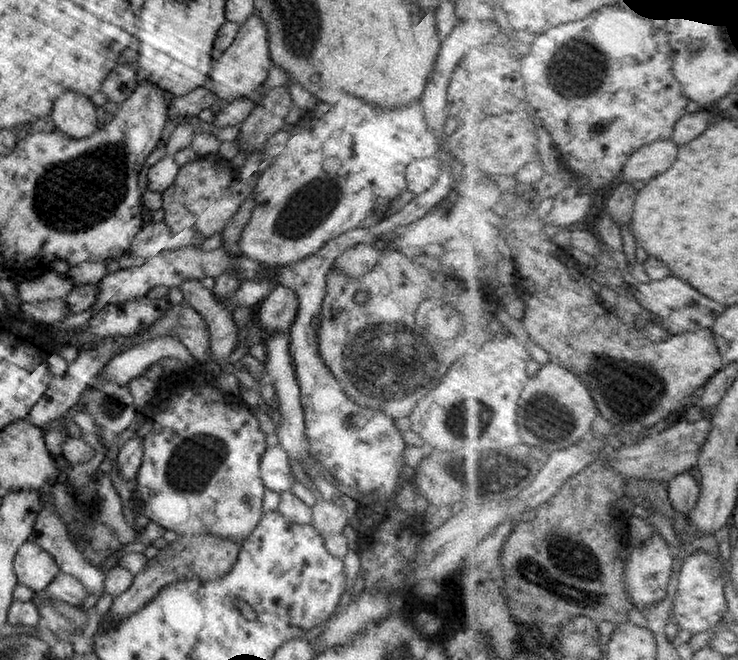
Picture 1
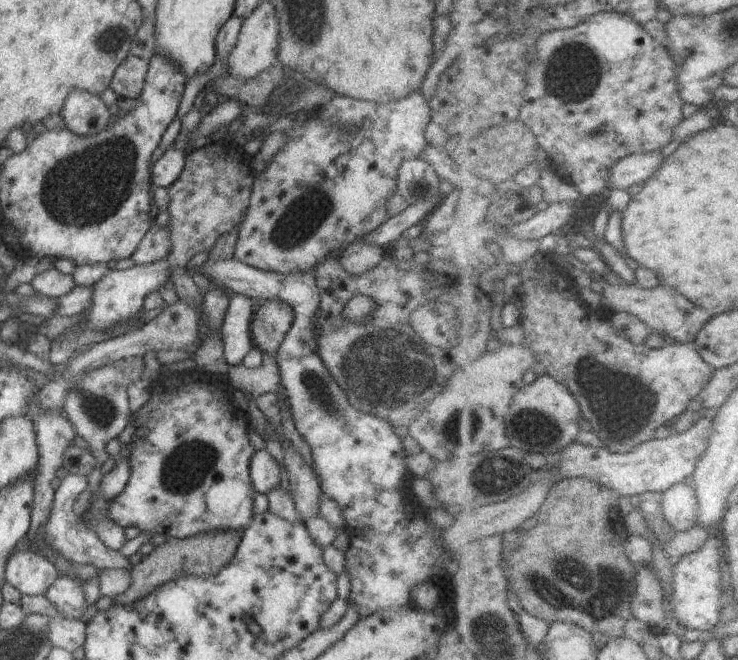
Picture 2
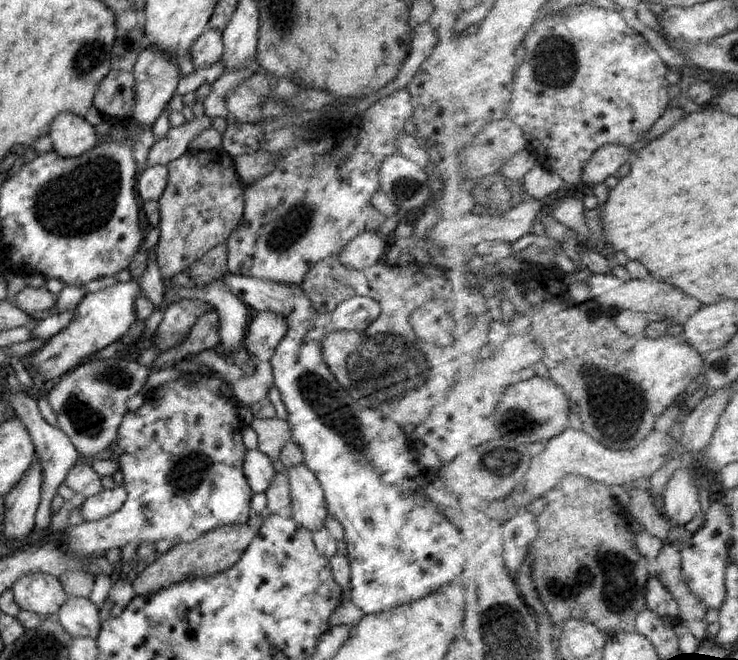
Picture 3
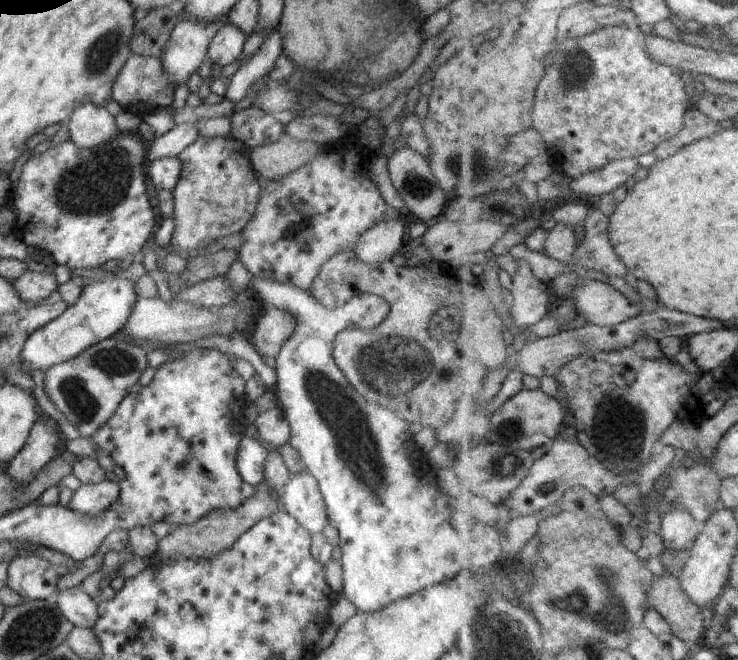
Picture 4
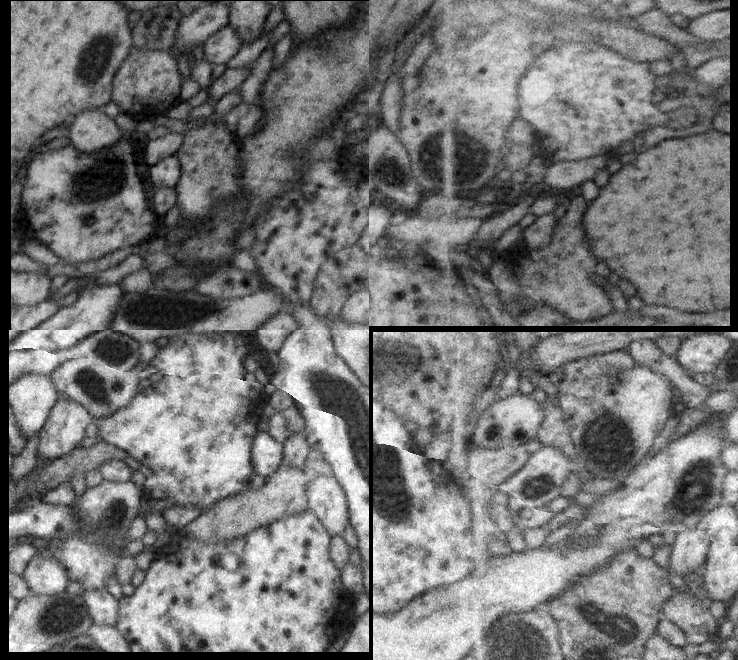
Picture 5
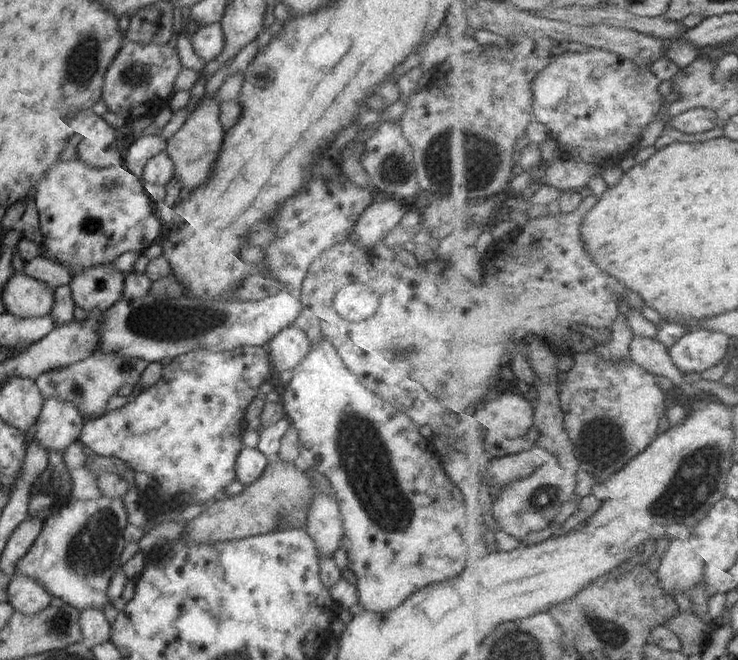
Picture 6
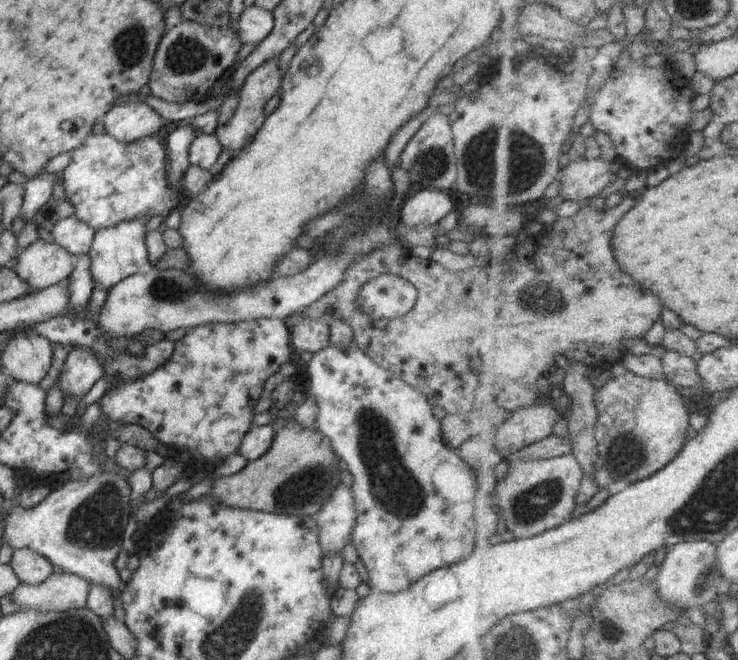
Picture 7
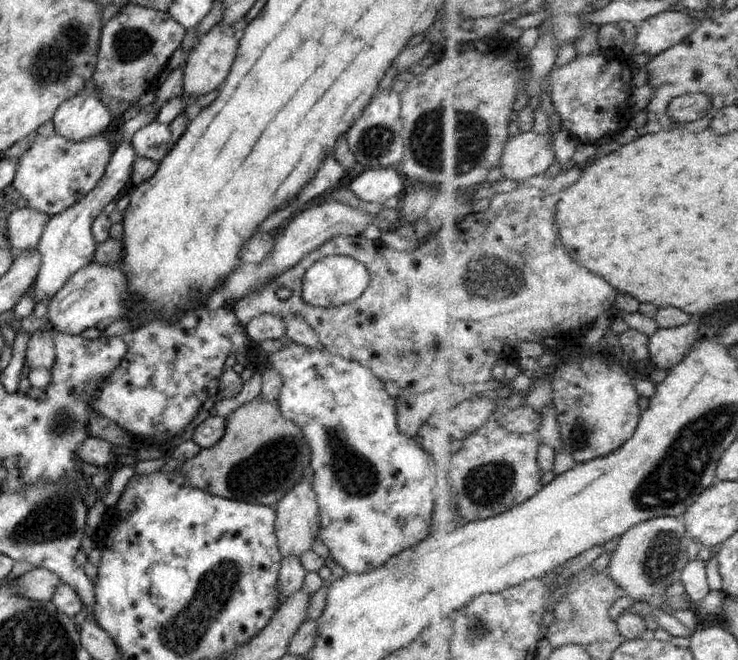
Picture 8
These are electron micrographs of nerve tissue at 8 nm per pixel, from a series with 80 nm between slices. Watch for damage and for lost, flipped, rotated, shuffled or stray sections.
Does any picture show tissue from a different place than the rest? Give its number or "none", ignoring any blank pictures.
none

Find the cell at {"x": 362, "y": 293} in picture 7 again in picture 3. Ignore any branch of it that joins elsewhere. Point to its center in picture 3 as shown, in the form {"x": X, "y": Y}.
{"x": 399, "y": 545}

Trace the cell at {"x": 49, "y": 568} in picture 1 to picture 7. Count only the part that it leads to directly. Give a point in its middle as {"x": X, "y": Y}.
{"x": 30, "y": 568}

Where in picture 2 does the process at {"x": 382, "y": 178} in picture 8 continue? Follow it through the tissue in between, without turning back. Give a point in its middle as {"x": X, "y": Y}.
{"x": 358, "y": 258}

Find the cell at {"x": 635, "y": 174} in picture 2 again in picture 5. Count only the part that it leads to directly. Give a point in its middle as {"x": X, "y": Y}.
{"x": 559, "y": 177}

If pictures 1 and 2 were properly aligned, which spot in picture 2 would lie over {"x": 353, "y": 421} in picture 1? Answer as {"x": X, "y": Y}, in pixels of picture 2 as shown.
{"x": 346, "y": 427}

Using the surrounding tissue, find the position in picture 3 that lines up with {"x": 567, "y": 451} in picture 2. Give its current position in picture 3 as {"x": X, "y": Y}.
{"x": 566, "y": 442}

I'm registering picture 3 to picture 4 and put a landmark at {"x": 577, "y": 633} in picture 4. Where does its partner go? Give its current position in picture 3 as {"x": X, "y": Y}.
{"x": 585, "y": 623}

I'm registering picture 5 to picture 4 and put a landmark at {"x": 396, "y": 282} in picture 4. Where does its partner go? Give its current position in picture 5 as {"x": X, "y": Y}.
{"x": 377, "y": 275}

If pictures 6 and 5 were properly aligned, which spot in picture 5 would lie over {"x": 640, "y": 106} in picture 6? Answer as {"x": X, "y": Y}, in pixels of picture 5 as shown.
{"x": 629, "y": 105}

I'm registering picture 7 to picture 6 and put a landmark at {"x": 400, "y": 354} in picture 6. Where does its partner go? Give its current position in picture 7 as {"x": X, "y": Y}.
{"x": 433, "y": 351}

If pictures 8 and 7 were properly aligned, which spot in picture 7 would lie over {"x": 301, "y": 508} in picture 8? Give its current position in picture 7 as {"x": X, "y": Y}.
{"x": 342, "y": 523}

